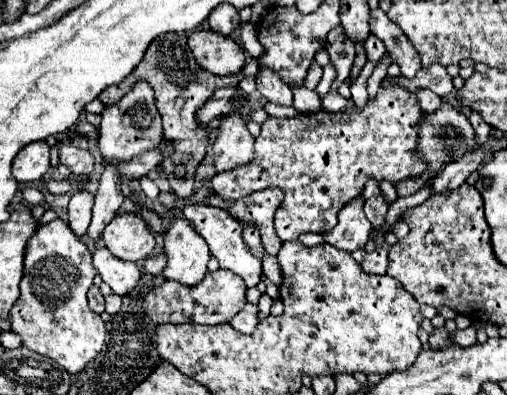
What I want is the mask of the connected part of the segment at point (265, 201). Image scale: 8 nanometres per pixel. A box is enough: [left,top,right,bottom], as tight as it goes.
[203,184,283,256]

